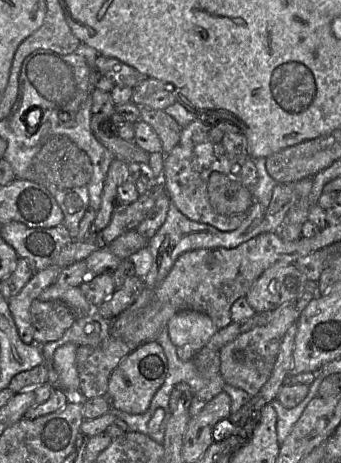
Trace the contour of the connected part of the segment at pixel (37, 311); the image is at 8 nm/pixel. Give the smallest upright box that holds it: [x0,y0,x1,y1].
[30,299,77,346]

